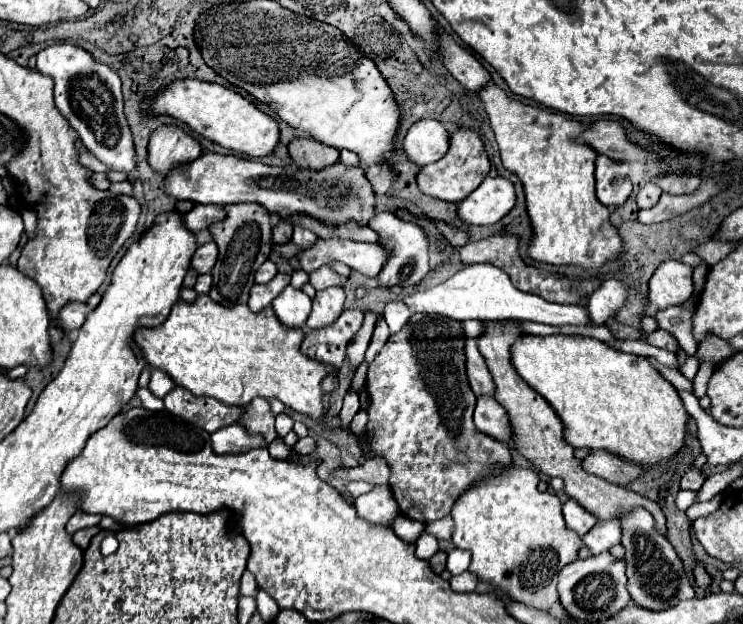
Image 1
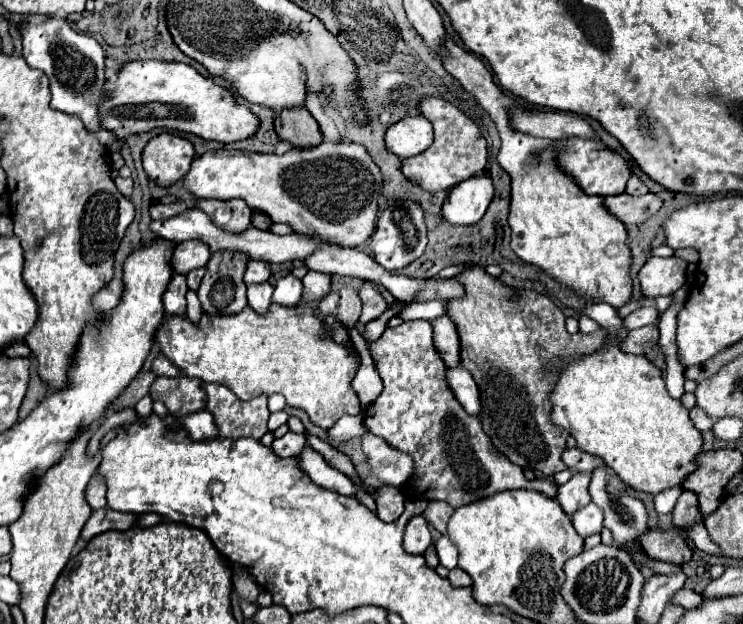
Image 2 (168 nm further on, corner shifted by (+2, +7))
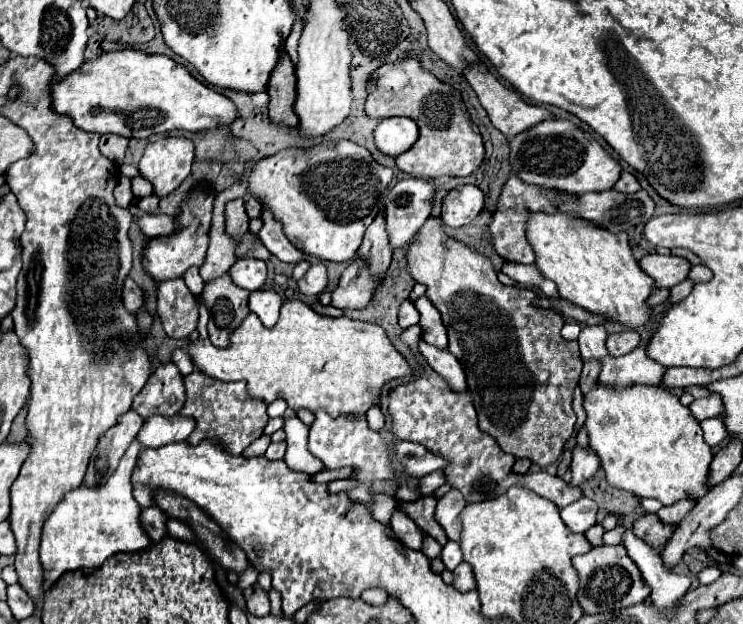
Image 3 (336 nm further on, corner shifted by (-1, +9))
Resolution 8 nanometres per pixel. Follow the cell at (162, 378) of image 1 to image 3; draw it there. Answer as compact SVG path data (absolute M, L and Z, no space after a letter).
M175 350L173 352L173 364L181 370L183 376L187 376L187 374L191 374L195 370L195 364L193 364L193 360L191 360L187 350Z

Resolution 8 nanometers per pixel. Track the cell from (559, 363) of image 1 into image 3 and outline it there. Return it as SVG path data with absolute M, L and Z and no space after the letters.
M595 384L583 400L589 446L599 456L607 482L639 498L657 498L671 506L683 498L699 500L707 494L711 448L703 442L699 422L677 396L661 386L629 386L611 390Z

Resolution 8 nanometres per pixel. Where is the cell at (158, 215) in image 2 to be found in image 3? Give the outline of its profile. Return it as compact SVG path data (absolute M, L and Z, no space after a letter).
M153 194L137 200L137 208L139 208L139 210L143 210L143 212L149 212L149 214L157 210L157 204L159 204L159 198L157 198L157 196L153 196Z

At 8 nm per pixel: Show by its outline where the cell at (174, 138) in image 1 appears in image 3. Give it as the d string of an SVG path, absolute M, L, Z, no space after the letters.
M161 138L145 148L139 174L153 184L157 198L165 198L189 176L193 154L193 142L187 138Z

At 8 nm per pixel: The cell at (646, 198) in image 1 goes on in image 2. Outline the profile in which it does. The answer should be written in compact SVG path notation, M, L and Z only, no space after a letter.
M632 176L632 178L628 180L626 194L630 194L630 196L642 196L642 194L646 194L646 192L648 192L648 186L646 186L638 176Z

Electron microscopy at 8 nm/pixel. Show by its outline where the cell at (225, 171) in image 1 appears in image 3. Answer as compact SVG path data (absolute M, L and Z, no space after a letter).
M339 140L337 144L333 142L323 142L319 146L313 146L313 148L307 148L307 150L301 150L301 148L287 148L287 150L281 150L279 154L271 156L271 158L261 158L255 162L253 166L253 172L249 176L249 182L247 182L247 190L251 196L255 196L257 200L263 200L271 212L275 214L275 218L279 218L283 222L283 234L291 240L291 244L299 246L299 250L303 250L305 254L309 256L315 256L319 260L329 260L329 262L347 262L347 260L353 260L359 246L361 246L361 240L363 240L363 234L367 230L367 226L373 222L373 218L377 216L379 212L379 196L383 194L383 190L387 188L387 184L393 180L393 170L391 168L385 168L381 166L379 170L379 164L373 160L373 156L369 154L367 148L359 146L359 144L353 144L349 140Z

